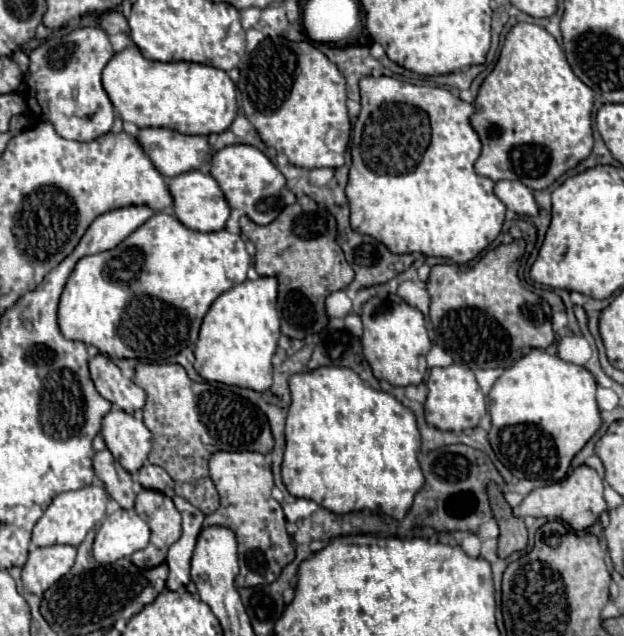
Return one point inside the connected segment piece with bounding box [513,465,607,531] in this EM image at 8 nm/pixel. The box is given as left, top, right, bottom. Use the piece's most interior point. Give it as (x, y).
(578, 499)

